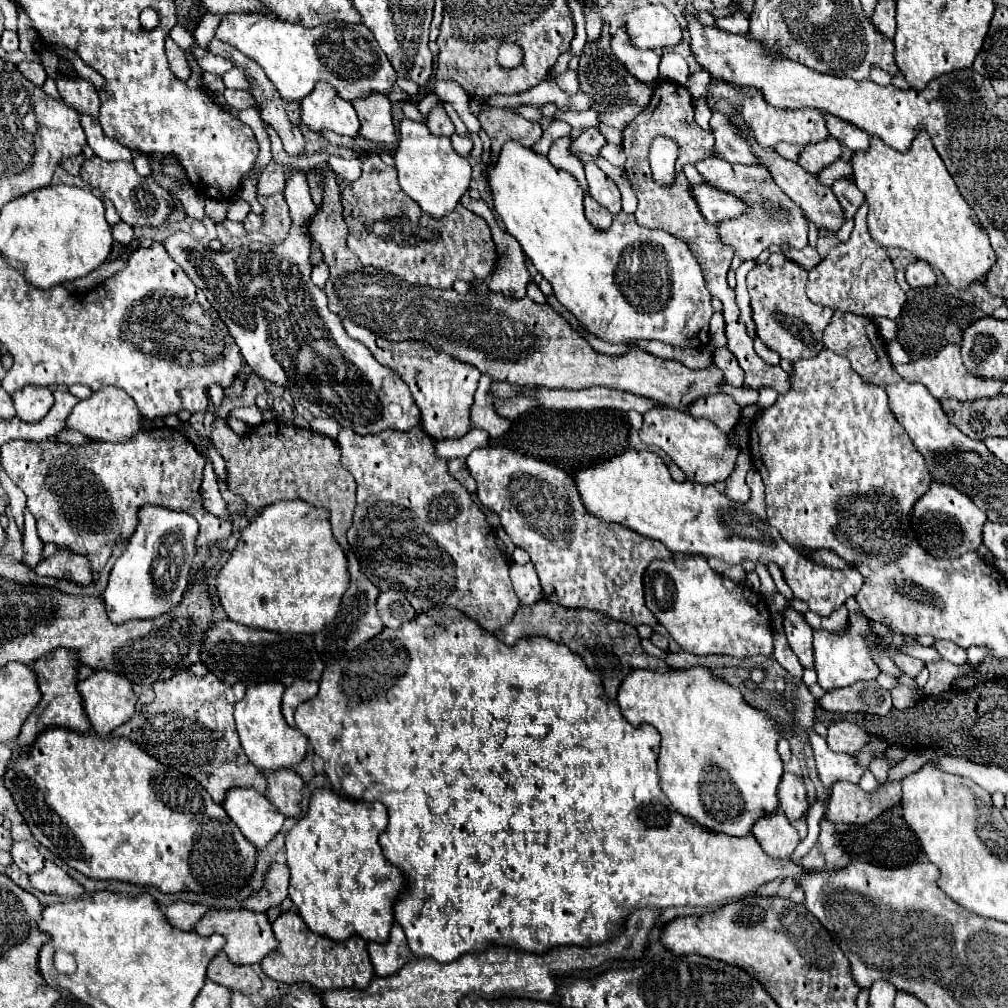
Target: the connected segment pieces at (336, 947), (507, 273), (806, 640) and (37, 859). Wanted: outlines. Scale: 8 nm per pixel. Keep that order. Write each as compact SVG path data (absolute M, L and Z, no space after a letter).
M282 913L272 923L274 937L278 939L278 947L262 959L262 971L280 983L310 983L320 991L328 989L364 989L370 985L374 977L374 969L366 951L366 941L358 935L334 943L322 935L312 933L298 913Z
M464 193L460 203L466 209L470 209L472 213L486 219L486 223L492 231L496 271L490 275L488 287L492 291L506 291L508 295L524 297L526 285L530 283L530 273L526 269L526 255L524 255L520 243L508 231L498 227L496 219L494 219L494 211L488 209L488 205L484 201L474 201L474 199L470 199L468 193Z
M790 607L786 611L782 611L782 617L784 617L784 631L786 631L788 645L798 655L800 663L806 669L812 669L814 667L812 627L806 623L806 619L798 611L794 611Z
M18 841L18 843L12 843L12 849L10 849L12 857L14 857L14 863L20 867L22 873L26 875L32 875L36 871L40 871L44 867L44 857L42 853L38 851L36 845L32 845L30 841Z

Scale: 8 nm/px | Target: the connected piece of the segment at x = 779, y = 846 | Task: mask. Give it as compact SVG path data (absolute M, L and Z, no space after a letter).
M782 811L758 819L752 829L752 835L762 845L762 849L774 859L788 859L800 843L798 831L792 827L786 815L782 815Z

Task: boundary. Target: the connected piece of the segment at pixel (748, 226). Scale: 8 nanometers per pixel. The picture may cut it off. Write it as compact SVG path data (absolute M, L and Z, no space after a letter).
M708 157L696 163L702 179L724 193L732 193L746 203L746 217L740 221L720 221L718 233L724 245L734 247L734 255L742 259L756 259L770 245L790 245L792 249L804 249L808 245L808 219L804 211L774 183L770 171L764 165L740 165L728 163L718 157Z

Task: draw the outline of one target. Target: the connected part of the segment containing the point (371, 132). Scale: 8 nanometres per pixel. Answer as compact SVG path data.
M370 95L366 99L356 99L352 105L360 119L360 137L382 145L392 145L396 141L392 105L386 95Z

